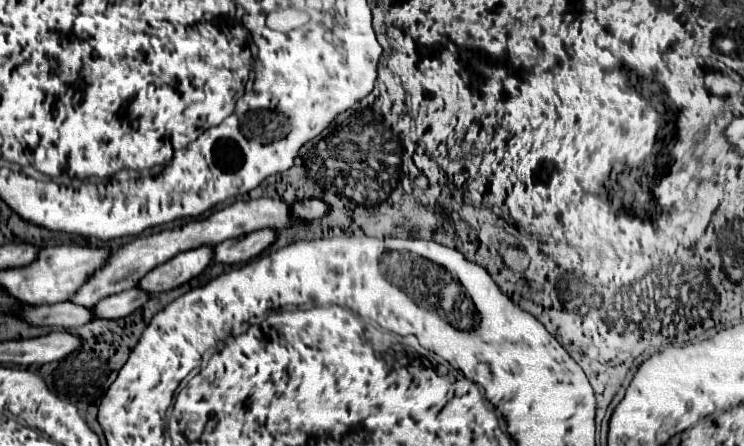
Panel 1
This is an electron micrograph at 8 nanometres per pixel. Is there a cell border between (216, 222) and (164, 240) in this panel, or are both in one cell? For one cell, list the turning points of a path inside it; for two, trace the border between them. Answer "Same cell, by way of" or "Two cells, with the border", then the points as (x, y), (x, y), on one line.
Same cell, by way of (190, 234)

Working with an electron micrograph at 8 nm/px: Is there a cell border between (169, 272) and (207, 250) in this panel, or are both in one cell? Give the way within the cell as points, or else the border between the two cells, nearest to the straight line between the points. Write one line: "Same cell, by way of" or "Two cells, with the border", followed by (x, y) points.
Same cell, by way of (177, 268)

